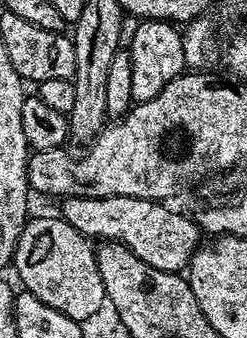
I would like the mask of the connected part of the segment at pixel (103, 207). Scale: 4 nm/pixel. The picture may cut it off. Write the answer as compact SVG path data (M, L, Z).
M69 196L63 204L62 215L66 222L70 222L73 232L80 232L100 242L117 240L138 258L142 258L142 262L163 272L179 273L187 269L192 256L202 244L202 233L195 219L191 215L183 216L182 213L175 212L168 208L172 206L158 200L129 196L85 200L83 196Z

